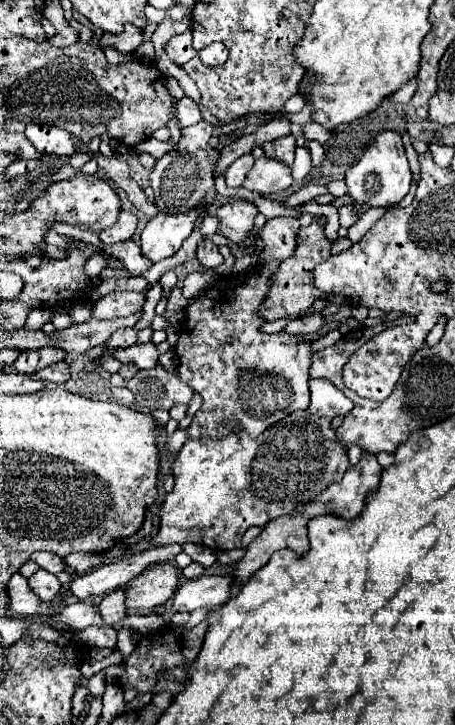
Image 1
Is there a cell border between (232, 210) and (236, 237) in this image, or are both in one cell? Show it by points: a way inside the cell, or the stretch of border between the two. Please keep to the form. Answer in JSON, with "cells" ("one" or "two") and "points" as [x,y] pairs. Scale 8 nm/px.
{"cells":"one","points":[[238,223]]}

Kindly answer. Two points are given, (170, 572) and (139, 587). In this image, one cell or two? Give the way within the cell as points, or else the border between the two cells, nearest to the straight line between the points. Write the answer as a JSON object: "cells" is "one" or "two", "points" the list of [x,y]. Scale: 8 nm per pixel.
{"cells":"one","points":[[155,585],[152,589]]}

